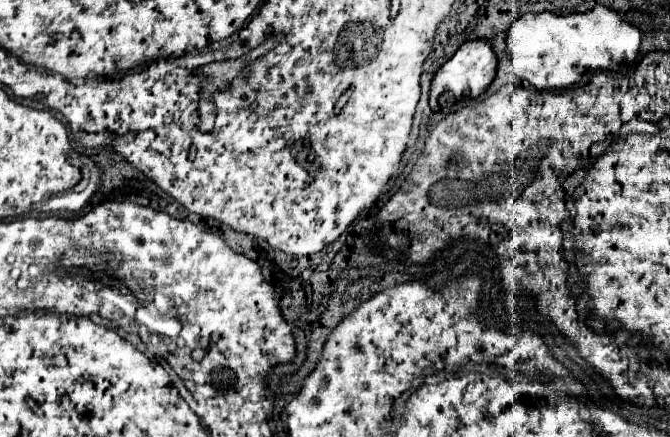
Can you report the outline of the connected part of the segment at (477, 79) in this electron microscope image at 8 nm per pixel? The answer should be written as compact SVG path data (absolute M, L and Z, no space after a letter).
M474 39L470 43L464 43L442 67L440 71L434 75L432 79L432 89L430 89L430 107L432 111L438 111L438 97L446 91L454 93L454 97L460 99L476 99L494 79L496 75L496 67L498 67L498 59L490 47L490 43L486 43L486 39Z

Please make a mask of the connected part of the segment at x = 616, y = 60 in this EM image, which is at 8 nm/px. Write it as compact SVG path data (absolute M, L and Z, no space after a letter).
M598 5L586 13L526 13L510 25L508 51L512 73L536 89L564 89L586 71L626 73L640 49L640 31L616 11Z

